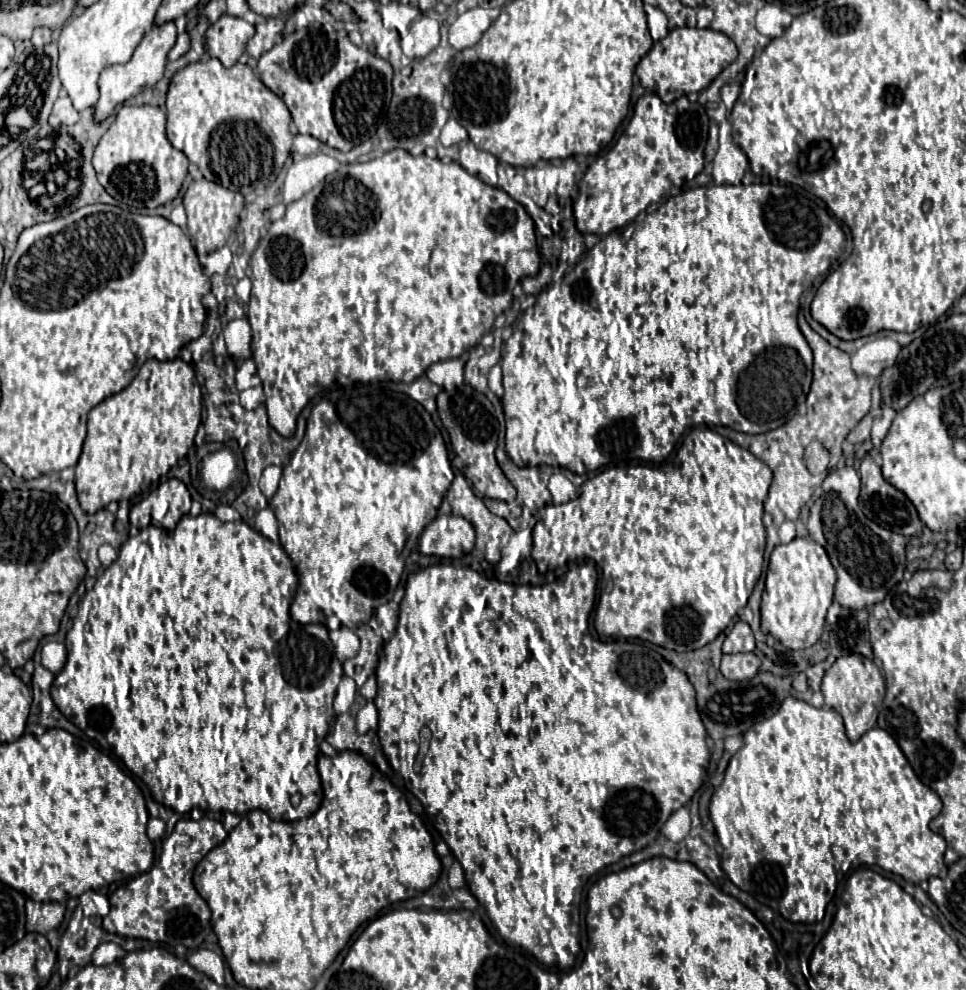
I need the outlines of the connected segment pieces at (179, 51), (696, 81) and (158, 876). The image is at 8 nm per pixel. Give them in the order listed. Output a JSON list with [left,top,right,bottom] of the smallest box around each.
[[169,32,189,60],[637,28,737,102],[103,818,227,950]]

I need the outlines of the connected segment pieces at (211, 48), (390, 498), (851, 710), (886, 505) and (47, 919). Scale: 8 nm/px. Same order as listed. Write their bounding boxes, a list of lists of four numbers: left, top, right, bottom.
[[205,14,255,68],[269,384,452,630],[821,654,885,742],[859,456,923,538],[25,898,65,935]]

